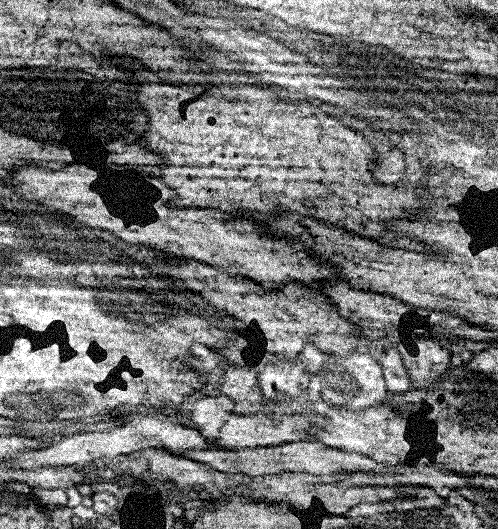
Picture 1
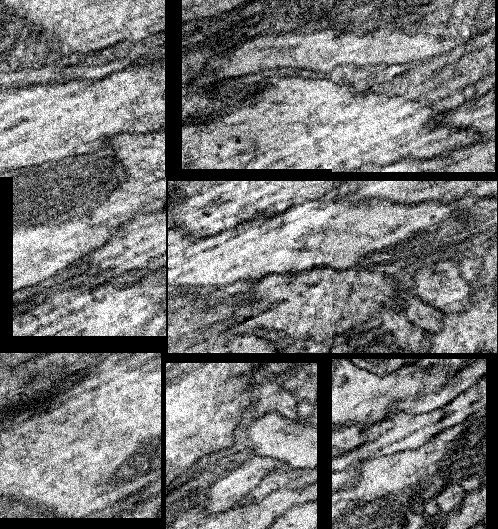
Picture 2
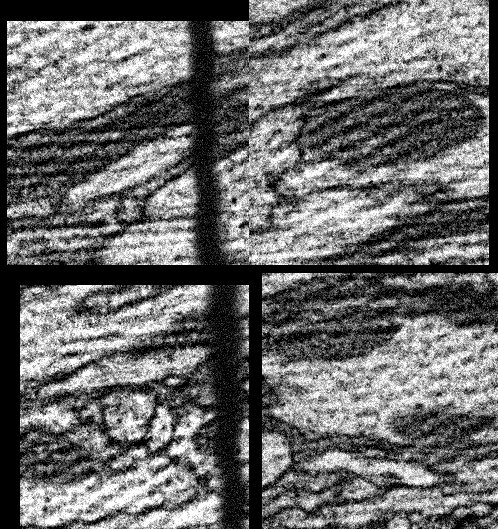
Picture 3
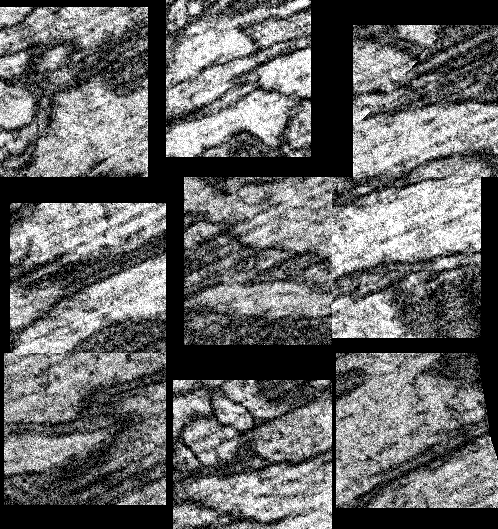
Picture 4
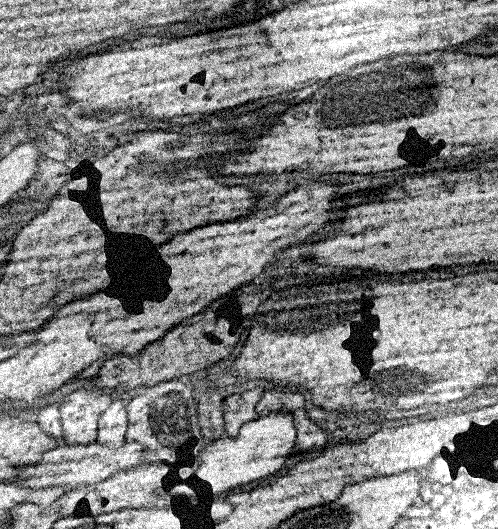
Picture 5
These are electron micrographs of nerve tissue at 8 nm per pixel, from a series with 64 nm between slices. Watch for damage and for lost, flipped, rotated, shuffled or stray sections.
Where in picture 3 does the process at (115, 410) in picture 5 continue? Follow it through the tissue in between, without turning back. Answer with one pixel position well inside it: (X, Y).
(161, 428)

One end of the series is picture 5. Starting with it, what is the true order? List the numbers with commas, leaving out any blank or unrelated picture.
5, 4, 2, 3, 1

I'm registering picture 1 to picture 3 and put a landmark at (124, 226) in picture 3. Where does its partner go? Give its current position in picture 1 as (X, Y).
(409, 178)

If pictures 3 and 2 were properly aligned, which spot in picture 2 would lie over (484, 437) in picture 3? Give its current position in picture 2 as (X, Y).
(95, 503)

